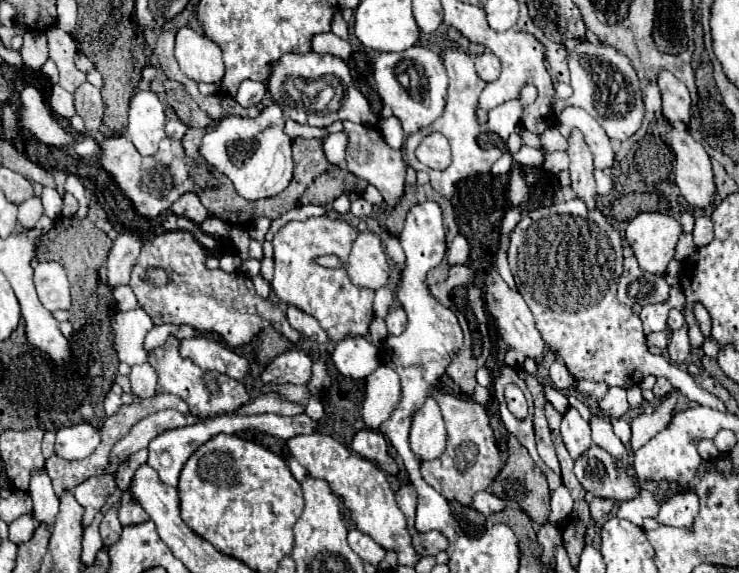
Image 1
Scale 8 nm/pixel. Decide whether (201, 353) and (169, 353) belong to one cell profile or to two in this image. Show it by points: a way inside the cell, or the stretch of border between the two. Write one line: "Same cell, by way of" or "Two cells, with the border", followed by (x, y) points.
Two cells, with the border (181, 340), (179, 351), (184, 358), (192, 359), (192, 362), (199, 365), (201, 369), (215, 370), (243, 382)

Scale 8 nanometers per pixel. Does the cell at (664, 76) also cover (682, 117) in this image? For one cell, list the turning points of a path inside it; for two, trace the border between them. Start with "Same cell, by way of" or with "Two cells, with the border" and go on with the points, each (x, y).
Same cell, by way of (674, 97)

